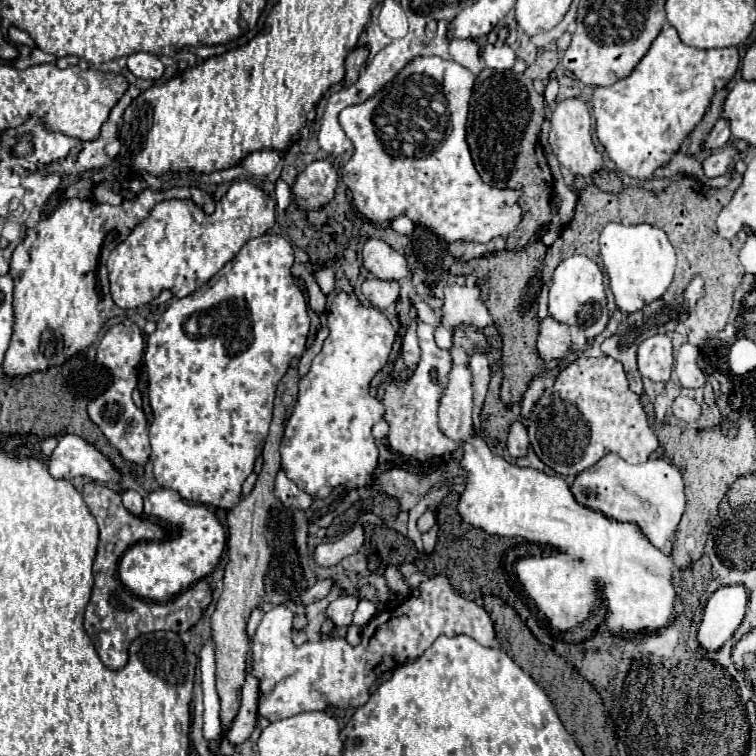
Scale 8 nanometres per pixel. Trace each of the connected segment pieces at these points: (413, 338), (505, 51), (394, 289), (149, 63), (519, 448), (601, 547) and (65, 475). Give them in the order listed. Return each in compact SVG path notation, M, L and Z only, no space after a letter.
M410 323L406 327L404 339L402 339L402 357L410 369L416 367L420 359L420 347L418 347L418 335L416 335L416 323Z
M486 43L482 47L482 61L486 63L486 67L504 71L504 69L510 69L514 65L516 55L514 55L514 51L508 45L500 45L498 47L498 45Z
M368 279L362 283L364 297L378 309L388 309L398 301L400 283L398 281L382 281L382 279Z
M132 53L128 57L128 71L138 79L160 79L164 73L164 65L152 53Z
M514 421L508 431L508 451L512 457L522 457L526 455L526 447L528 447L526 427L522 425L522 421Z
M452 363L450 383L440 399L440 429L446 437L460 441L464 449L462 467L468 473L466 491L460 497L458 511L464 521L470 525L484 529L490 535L520 535L526 541L538 543L540 547L552 551L547 556L522 558L516 563L516 575L524 585L526 593L532 597L536 607L548 617L550 625L560 631L570 631L582 625L592 617L592 611L602 601L608 607L606 627L612 635L634 635L640 631L660 631L664 629L674 611L676 587L674 573L678 571L672 563L670 555L664 555L656 549L646 535L642 535L636 523L618 523L618 519L610 519L592 507L582 507L574 495L570 495L570 485L560 477L544 475L536 469L522 469L512 463L506 463L502 457L496 457L484 439L474 435L472 427L472 371L468 363Z
M64 435L50 455L50 475L56 479L74 479L78 475L96 483L120 483L120 473L96 447L78 435Z

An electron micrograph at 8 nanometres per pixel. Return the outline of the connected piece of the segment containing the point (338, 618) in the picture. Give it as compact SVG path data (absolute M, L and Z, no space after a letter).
M340 595L336 601L332 601L326 609L328 619L334 621L336 627L350 627L352 625L352 615L356 611L358 597L354 595Z

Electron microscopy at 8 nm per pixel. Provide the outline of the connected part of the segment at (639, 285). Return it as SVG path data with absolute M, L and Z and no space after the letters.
M608 223L600 233L600 255L610 277L618 309L628 315L640 311L644 305L660 299L672 283L676 255L664 231L652 225L620 225Z

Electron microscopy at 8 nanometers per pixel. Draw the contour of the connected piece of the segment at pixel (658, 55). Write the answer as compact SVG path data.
M664 25L660 35L650 45L648 53L636 65L636 69L618 83L610 87L594 87L592 115L596 119L596 137L604 145L608 157L616 167L634 179L652 179L652 171L666 165L670 157L680 149L682 139L700 123L704 111L708 109L710 97L728 85L728 81L738 71L740 57L736 47L726 49L696 49L680 41L674 27Z

